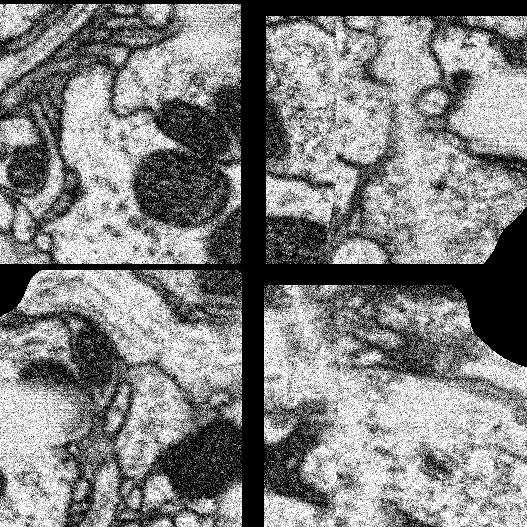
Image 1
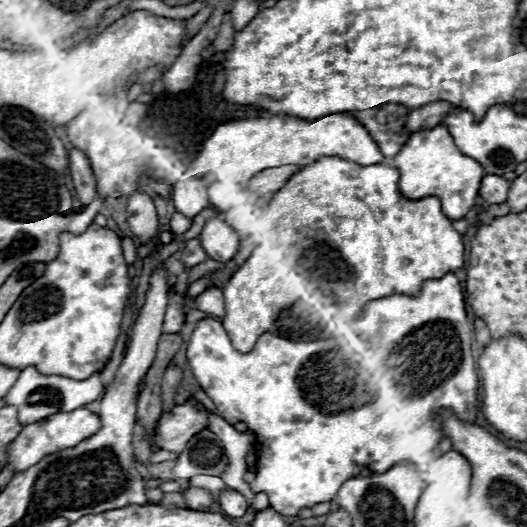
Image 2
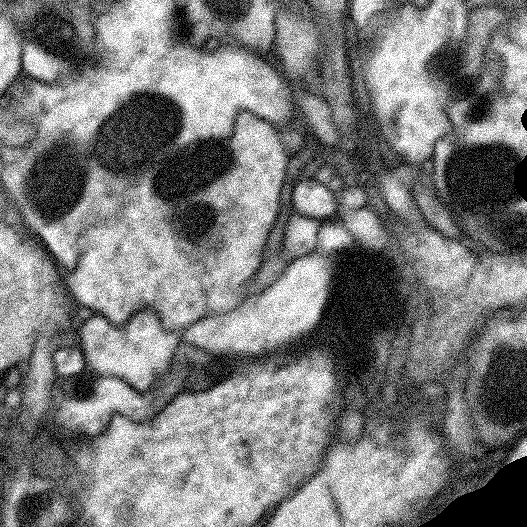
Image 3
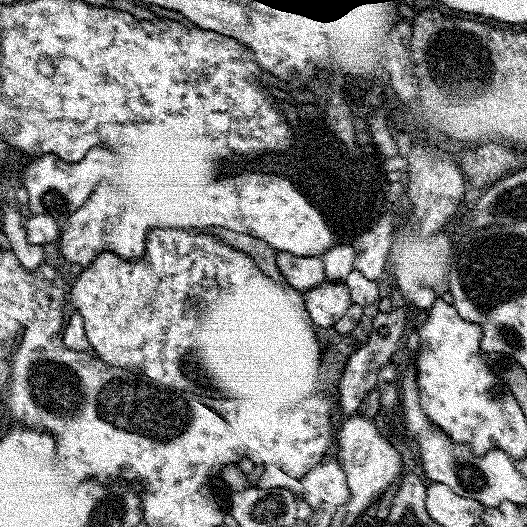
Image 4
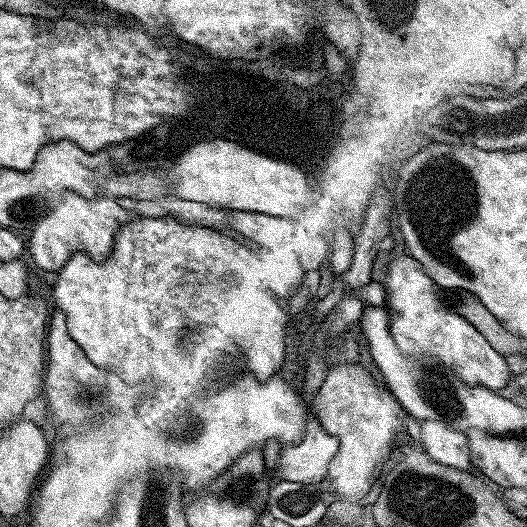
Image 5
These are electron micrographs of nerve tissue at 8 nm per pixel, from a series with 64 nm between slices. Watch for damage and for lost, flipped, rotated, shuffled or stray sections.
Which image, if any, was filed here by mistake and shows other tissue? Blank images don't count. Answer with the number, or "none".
none

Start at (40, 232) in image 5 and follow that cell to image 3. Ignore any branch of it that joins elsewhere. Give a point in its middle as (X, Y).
(139, 350)

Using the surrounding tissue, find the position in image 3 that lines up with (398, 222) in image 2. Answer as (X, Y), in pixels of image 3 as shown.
(141, 288)

